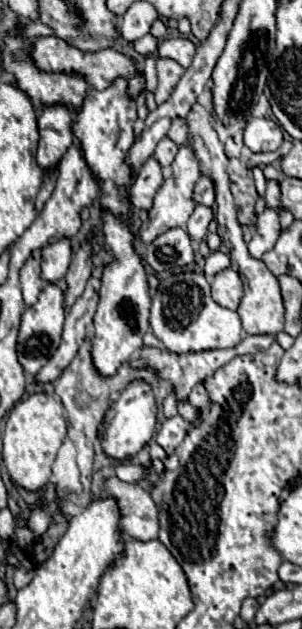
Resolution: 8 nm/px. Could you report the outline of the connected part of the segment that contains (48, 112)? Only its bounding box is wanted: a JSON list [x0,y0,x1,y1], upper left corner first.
[38,104,72,172]

